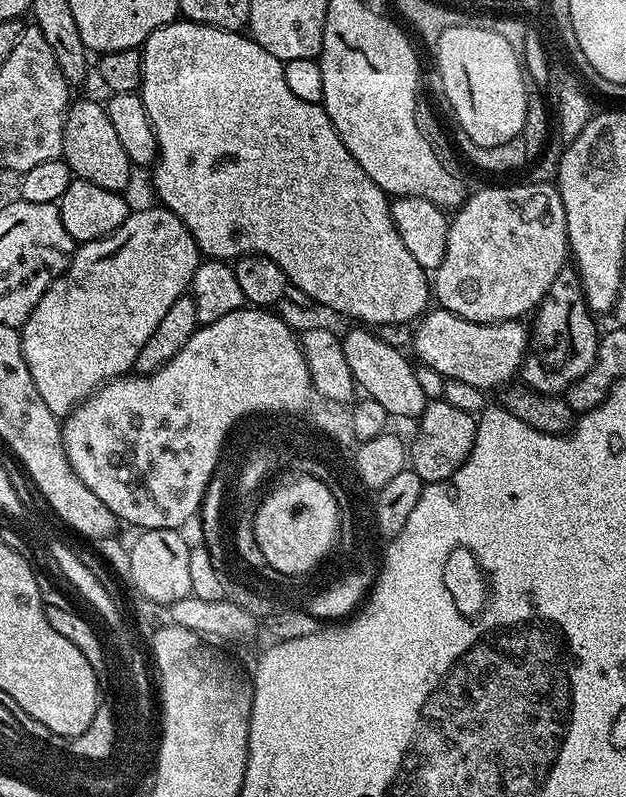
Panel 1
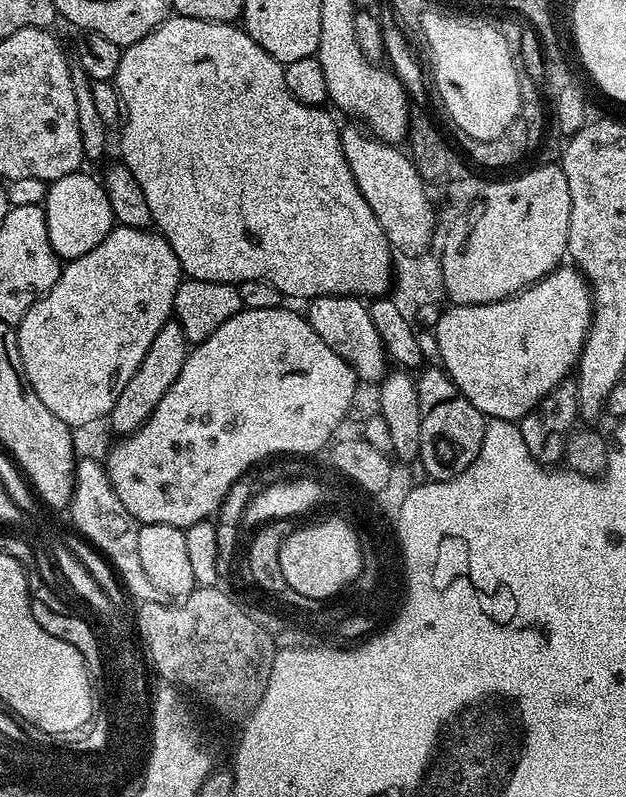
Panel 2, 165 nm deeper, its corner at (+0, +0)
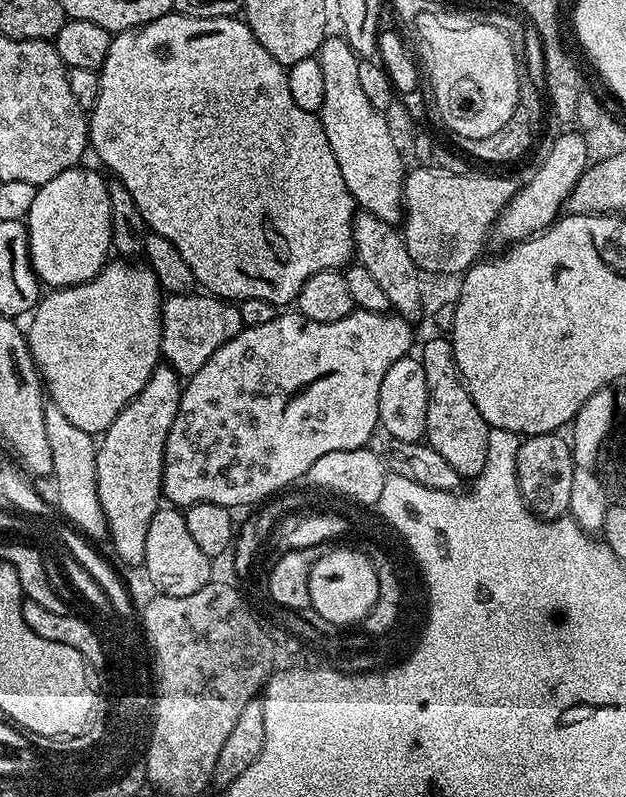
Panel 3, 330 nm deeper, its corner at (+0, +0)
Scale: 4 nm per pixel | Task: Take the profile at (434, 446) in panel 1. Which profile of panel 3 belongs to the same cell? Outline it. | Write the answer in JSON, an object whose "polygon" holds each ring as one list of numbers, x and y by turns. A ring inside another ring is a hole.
{"polygon":[[433,334,424,345,418,348,420,365,426,370,426,386,428,387,428,409,426,410,426,426,422,429,426,442,462,478,475,478,482,474,482,466,486,466,486,450,488,449,488,423,478,414,478,406,474,406,474,398,470,398,468,387,460,379,454,362,454,346,451,339,444,334]]}

